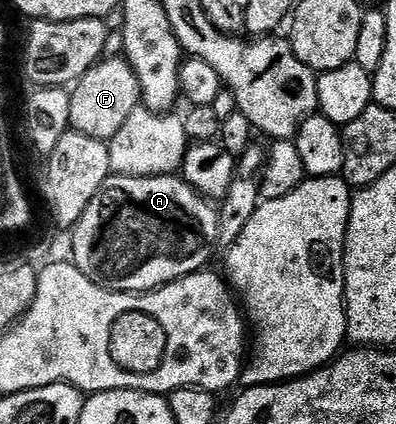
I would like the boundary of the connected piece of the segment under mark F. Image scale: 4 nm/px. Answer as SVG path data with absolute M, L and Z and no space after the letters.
M122 57L100 59L79 78L78 83L70 88L70 92L70 130L80 131L85 133L85 137L104 141L110 141L121 130L121 125L125 125L129 113L133 113L133 109L140 106L143 97L137 73L133 73L133 69Z

